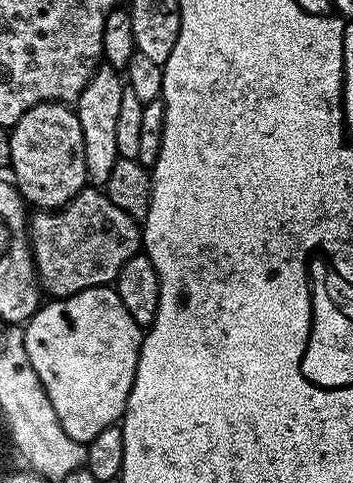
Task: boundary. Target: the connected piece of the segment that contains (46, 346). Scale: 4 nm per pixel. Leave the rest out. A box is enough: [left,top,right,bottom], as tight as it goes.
[23,285,143,444]

